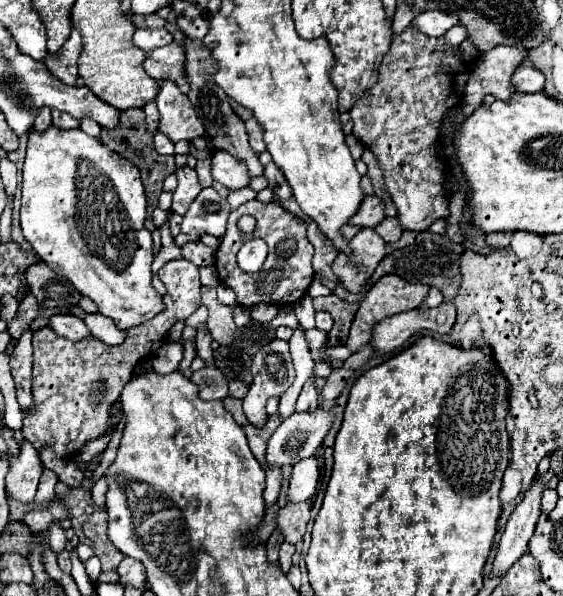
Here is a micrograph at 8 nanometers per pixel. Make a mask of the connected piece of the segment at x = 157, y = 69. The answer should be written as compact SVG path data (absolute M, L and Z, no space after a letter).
M171 42L163 48L153 50L145 62L143 68L145 72L155 78L155 80L173 80L183 94L189 92L189 82L185 80L183 72L183 62L185 62L185 52L179 44Z

